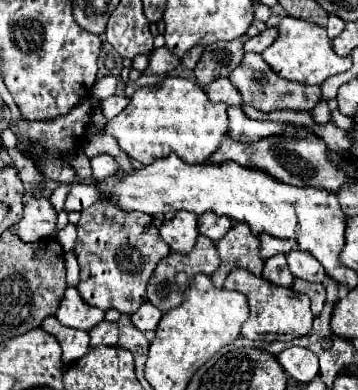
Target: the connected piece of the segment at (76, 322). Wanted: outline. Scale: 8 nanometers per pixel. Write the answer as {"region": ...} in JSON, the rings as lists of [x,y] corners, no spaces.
{"region":[[[68,287],[64,293],[64,299],[60,303],[60,309],[56,313],[56,319],[66,327],[90,331],[104,319],[104,311],[84,303],[82,297],[78,295],[78,291],[74,287]]]}

